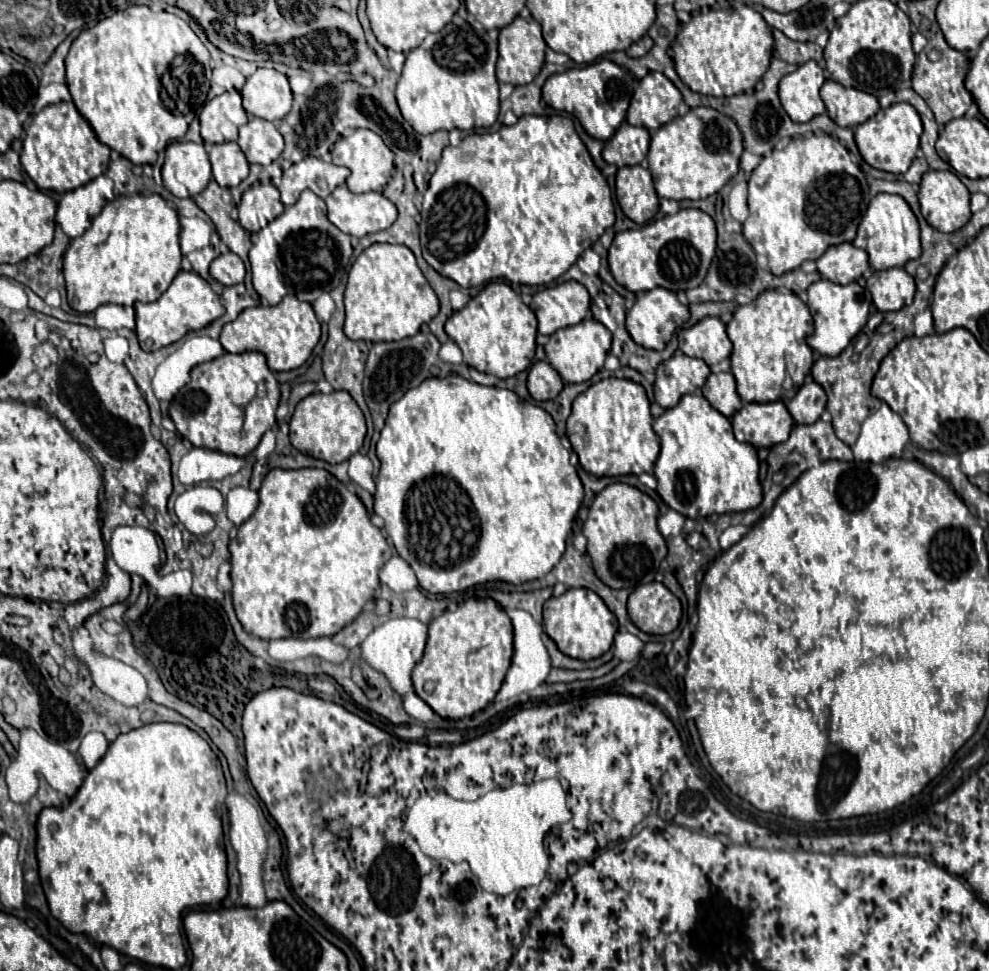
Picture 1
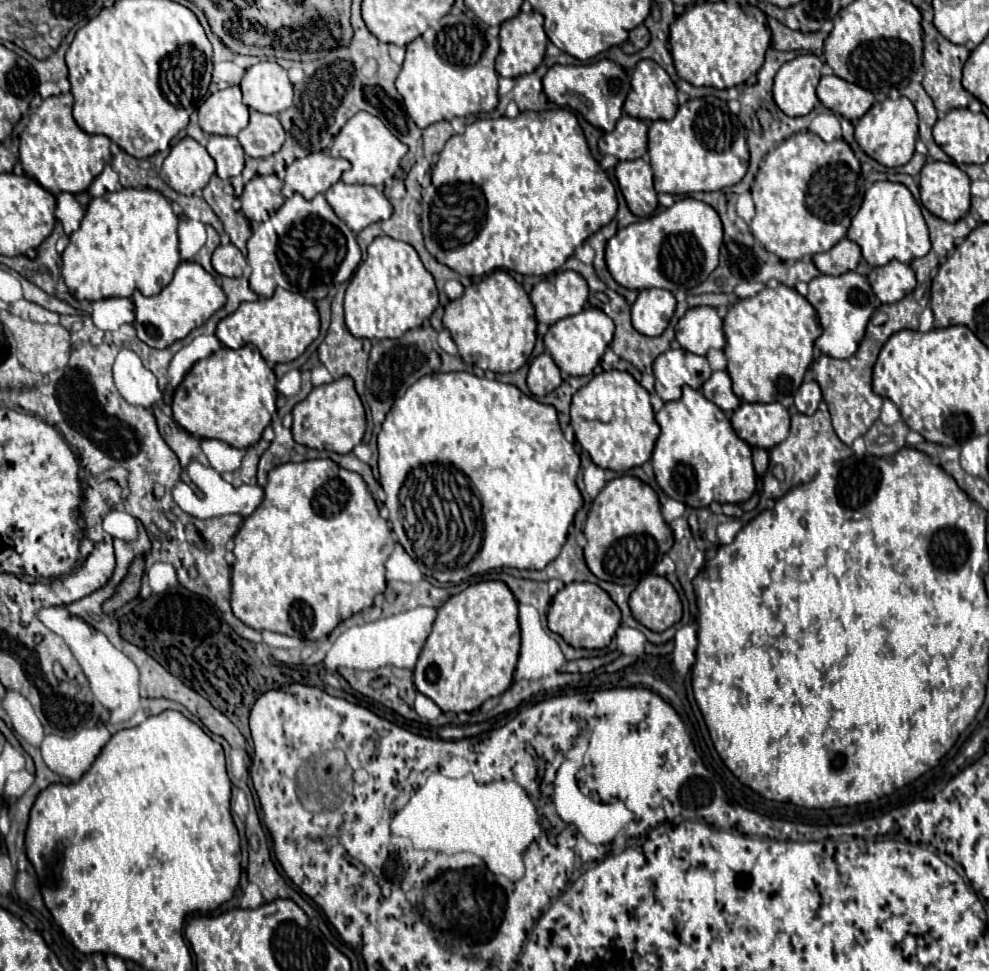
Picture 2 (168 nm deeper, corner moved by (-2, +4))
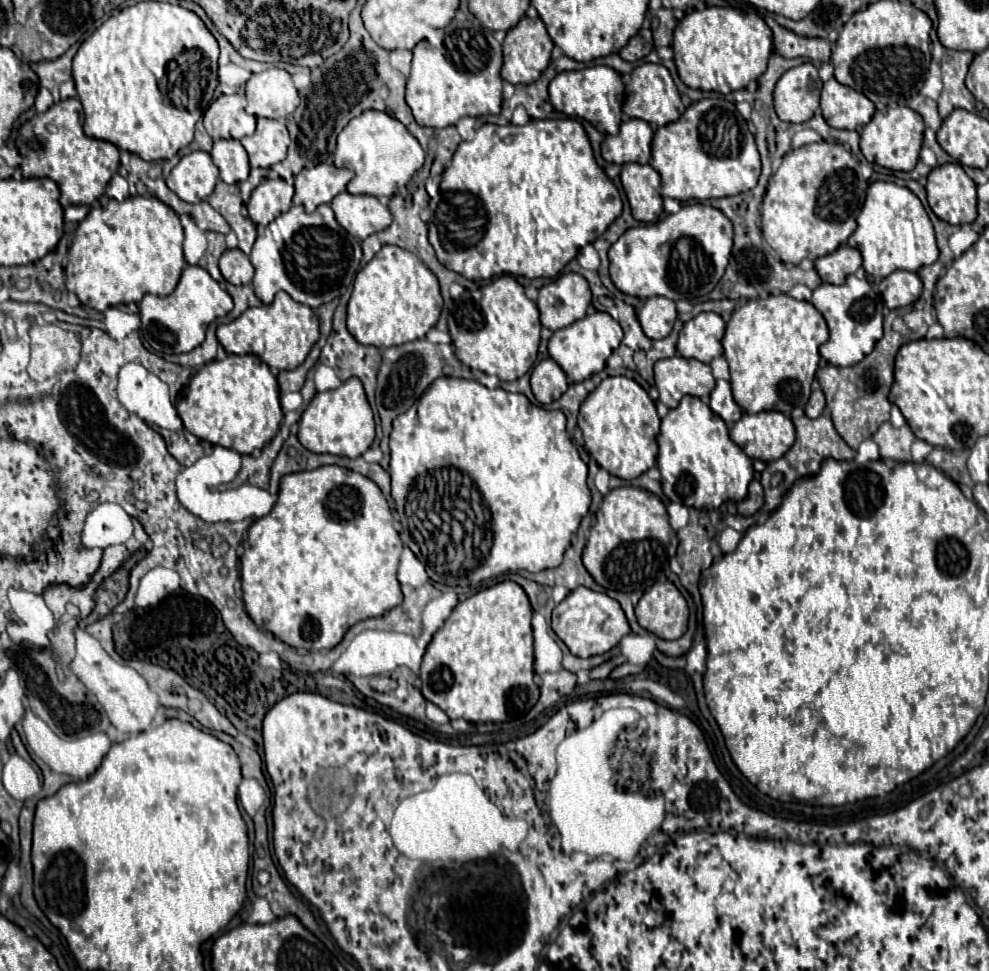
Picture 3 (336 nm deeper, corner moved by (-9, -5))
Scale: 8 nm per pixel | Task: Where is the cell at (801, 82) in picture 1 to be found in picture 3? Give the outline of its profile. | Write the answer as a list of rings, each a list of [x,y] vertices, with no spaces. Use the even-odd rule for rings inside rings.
[[[806,62],[782,74],[774,88],[774,108],[780,120],[800,124],[814,116],[820,100],[822,80],[814,64]]]

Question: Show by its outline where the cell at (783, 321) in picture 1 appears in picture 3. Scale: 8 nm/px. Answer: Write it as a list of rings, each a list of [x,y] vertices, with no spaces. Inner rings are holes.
[[[778,294],[740,304],[722,336],[736,404],[748,414],[778,410],[790,416],[796,406],[804,406],[810,398],[810,386],[820,362],[818,346],[826,340],[826,320],[810,302]]]

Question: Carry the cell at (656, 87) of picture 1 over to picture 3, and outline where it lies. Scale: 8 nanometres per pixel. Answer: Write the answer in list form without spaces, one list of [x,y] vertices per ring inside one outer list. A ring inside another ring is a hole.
[[[646,62],[642,66],[636,66],[630,74],[630,82],[626,84],[626,92],[630,92],[630,94],[622,102],[622,112],[628,114],[630,118],[646,120],[652,126],[664,126],[668,122],[674,122],[686,110],[684,104],[680,102],[678,88],[676,88],[670,72],[662,64]]]

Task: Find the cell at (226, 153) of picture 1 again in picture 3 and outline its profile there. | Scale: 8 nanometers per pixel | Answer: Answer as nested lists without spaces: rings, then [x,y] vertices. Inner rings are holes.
[[[216,140],[210,156],[220,168],[220,178],[226,184],[238,184],[248,178],[248,156],[238,140]]]

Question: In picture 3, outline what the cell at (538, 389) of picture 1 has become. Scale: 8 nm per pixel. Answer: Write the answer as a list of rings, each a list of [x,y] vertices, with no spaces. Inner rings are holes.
[[[546,358],[532,370],[530,384],[540,404],[552,404],[566,392],[568,378],[552,358]]]

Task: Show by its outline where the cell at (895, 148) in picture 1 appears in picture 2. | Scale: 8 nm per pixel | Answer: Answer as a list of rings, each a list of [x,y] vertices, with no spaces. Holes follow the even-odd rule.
[[[907,97],[885,99],[883,103],[875,103],[871,111],[867,111],[855,125],[855,139],[859,147],[885,167],[901,167],[909,163],[909,159],[915,153],[917,137],[919,137],[919,117],[913,103]]]

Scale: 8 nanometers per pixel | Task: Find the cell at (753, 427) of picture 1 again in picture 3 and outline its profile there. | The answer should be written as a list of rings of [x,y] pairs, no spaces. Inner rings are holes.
[[[782,412],[744,414],[730,430],[730,438],[750,456],[762,462],[778,460],[794,444],[792,420]]]

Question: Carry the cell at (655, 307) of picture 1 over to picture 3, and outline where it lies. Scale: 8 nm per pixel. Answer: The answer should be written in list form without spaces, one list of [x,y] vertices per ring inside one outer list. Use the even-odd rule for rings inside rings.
[[[652,296],[644,302],[642,310],[638,312],[638,320],[648,338],[666,338],[676,320],[676,306],[664,296]]]

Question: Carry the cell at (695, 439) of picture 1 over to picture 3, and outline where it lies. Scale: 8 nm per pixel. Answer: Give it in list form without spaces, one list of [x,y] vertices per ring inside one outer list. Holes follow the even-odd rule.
[[[684,396],[680,404],[670,410],[660,424],[658,442],[658,468],[662,474],[664,494],[672,502],[684,506],[714,510],[726,500],[744,500],[748,484],[754,476],[752,460],[730,440],[728,428],[708,404],[696,396]]]

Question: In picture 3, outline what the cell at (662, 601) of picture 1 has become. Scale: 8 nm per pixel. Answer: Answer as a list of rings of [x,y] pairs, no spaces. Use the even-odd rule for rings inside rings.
[[[658,582],[636,604],[638,624],[664,640],[676,640],[688,626],[688,604],[672,582]]]

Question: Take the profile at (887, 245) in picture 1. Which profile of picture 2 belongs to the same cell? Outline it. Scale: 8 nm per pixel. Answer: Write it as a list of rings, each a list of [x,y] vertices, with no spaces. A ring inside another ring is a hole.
[[[877,181],[867,189],[861,209],[851,221],[847,237],[861,247],[863,259],[873,267],[889,263],[891,259],[909,263],[917,257],[925,257],[931,249],[929,231],[917,201],[905,185],[891,181]]]

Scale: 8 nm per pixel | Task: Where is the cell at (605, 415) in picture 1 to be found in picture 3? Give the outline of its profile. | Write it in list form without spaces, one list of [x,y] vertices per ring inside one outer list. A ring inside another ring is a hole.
[[[608,376],[594,388],[594,392],[590,392],[580,406],[578,428],[584,434],[586,450],[612,476],[632,480],[656,466],[656,434],[660,418],[646,390],[626,376]]]

